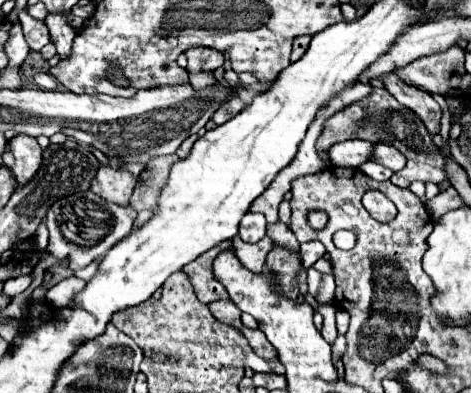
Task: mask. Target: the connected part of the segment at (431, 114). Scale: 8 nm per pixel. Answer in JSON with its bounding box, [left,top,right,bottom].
[383,72,441,136]

